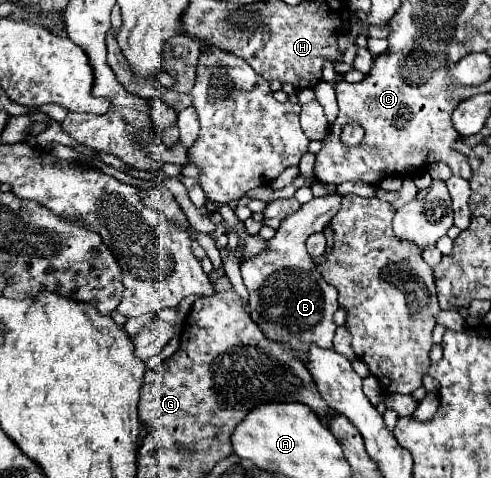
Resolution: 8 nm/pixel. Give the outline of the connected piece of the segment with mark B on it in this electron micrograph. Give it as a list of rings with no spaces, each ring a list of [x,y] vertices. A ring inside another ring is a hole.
[[[340,195],[314,197],[294,215],[282,221],[276,235],[268,241],[270,249],[266,249],[266,253],[258,253],[258,257],[250,257],[250,261],[240,263],[242,279],[250,293],[248,305],[252,319],[262,329],[262,333],[266,333],[266,337],[290,345],[292,353],[304,365],[308,363],[310,345],[324,349],[334,347],[334,313],[338,311],[338,291],[316,271],[316,265],[304,243],[312,233],[324,229],[324,225],[330,223],[340,207],[340,199]]]

